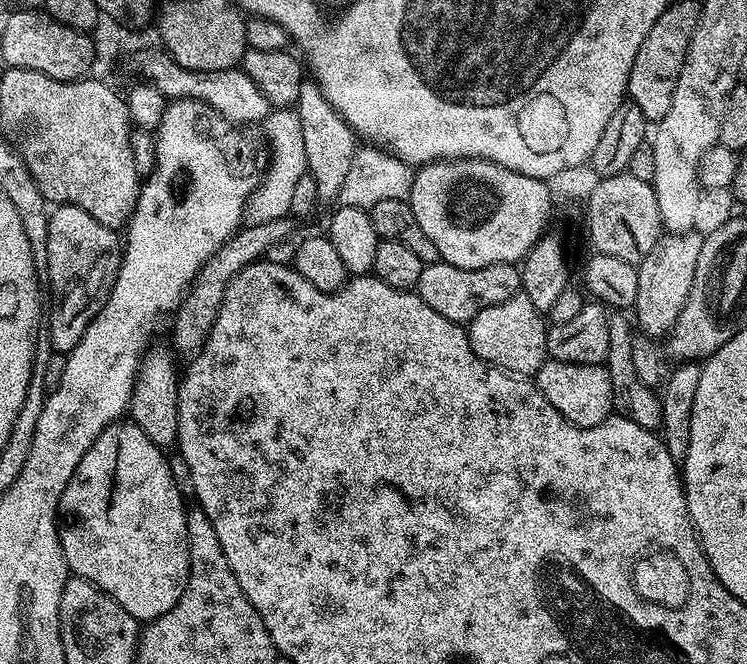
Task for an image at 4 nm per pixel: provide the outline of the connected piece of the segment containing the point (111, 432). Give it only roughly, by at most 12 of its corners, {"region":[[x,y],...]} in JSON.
{"region":[[111,424],[60,499],[69,573],[141,622],[182,598],[168,459]]}

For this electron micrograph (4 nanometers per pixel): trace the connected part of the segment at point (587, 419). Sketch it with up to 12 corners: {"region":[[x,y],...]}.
{"region":[[545,359],[536,388],[573,428],[613,415],[604,364]]}

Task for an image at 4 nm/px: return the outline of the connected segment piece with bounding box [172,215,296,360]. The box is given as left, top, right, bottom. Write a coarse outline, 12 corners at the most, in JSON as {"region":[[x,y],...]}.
{"region":[[295,219],[245,225],[206,261],[172,320],[186,360],[208,341],[229,282]]}

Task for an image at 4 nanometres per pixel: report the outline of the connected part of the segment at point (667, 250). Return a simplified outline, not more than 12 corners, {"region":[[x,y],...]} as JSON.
{"region":[[668,234],[638,265],[634,324],[667,337],[704,236]]}

